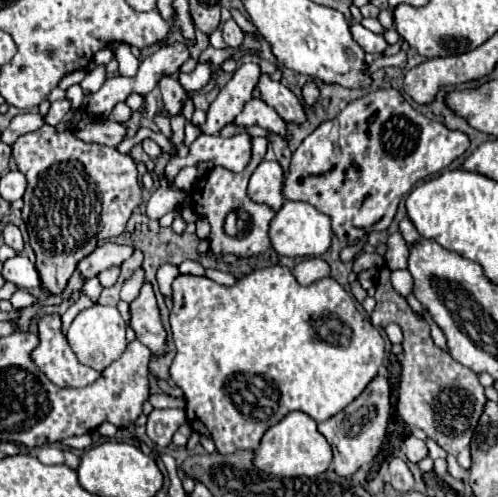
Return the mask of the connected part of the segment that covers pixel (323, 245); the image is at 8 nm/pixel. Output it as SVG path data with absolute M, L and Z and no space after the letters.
M284 202L284 206L276 212L274 220L270 222L268 238L276 254L280 256L322 256L330 248L332 240L332 228L330 218L326 214L320 214L314 206L306 202Z

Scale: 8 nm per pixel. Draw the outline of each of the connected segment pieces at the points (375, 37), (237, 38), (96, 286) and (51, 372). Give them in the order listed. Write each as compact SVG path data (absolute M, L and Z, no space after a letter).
M352 24L350 32L354 36L354 40L360 44L360 48L368 54L382 54L386 50L386 40L380 34L374 34L370 30L366 30L362 24Z
M230 18L228 22L222 24L222 32L224 32L224 42L226 46L230 46L232 50L238 50L244 42L244 32L240 30L240 26Z
M97 277L91 278L83 283L80 294L87 295L92 301L97 302L101 292L102 285Z
M44 314L38 320L38 346L32 350L32 362L60 388L82 388L88 386L92 382L96 382L96 378L100 376L100 372L82 366L76 358L76 354L72 352L72 348L66 342L66 336L62 334L62 320L60 314Z

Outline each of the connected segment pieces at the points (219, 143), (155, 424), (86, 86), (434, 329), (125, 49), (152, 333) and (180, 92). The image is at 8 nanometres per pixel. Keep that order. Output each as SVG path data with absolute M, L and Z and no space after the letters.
M200 134L190 144L186 158L172 156L168 160L164 174L172 182L182 168L198 166L202 162L212 162L212 164L224 166L232 172L242 172L250 162L250 136L238 134L238 136L232 136L232 138L222 138L222 136Z
M152 410L152 414L148 416L148 424L146 424L146 432L148 438L160 446L166 448L172 442L172 434L176 432L176 428L186 422L186 416L182 410Z
M96 66L92 72L88 72L88 76L80 82L80 88L82 88L82 92L84 92L84 96L86 94L92 94L92 92L96 92L102 84L104 84L104 80L106 80L106 74L104 74L104 66Z
M423 309L423 315L426 322L428 322L430 325L431 336L436 346L448 352L448 346L446 344L446 337L444 336L443 332L440 330L437 324L432 320L430 314L428 314L426 309Z
M118 44L114 50L114 58L118 62L118 72L122 76L136 76L138 72L138 58L130 52L130 46L128 44Z
M144 282L140 294L130 302L130 328L136 332L136 338L150 348L152 358L158 358L166 352L166 328L160 318L156 296L150 282Z
M170 76L168 78L162 78L160 80L160 90L162 90L162 100L164 100L164 108L170 116L176 116L182 112L182 104L186 100L186 92L184 88L180 86L178 80L172 80Z

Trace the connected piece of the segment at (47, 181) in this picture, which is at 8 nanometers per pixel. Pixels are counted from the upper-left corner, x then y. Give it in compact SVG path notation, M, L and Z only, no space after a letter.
M44 124L36 132L28 132L20 136L12 144L12 158L18 170L28 180L22 218L28 226L30 244L36 254L36 268L40 270L42 286L50 294L58 296L64 292L78 262L86 258L100 240L122 234L132 210L142 204L142 198L140 198L142 186L138 182L136 164L128 154L120 154L118 150L110 146L96 146L96 144L80 142L78 138L72 138L70 130L60 134L56 132L54 126L48 126L48 124Z

